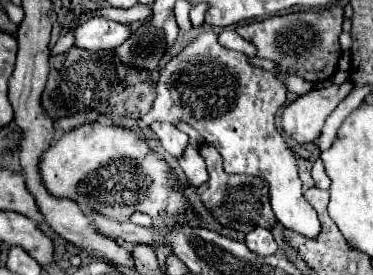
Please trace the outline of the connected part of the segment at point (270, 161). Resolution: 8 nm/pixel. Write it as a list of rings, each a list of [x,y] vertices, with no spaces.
[[[203,30],[199,36],[195,36],[175,58],[171,58],[161,70],[159,78],[155,82],[157,98],[147,112],[149,122],[187,122],[193,126],[207,144],[213,144],[215,150],[223,156],[223,166],[227,174],[247,174],[263,178],[269,184],[269,204],[273,208],[275,218],[285,226],[291,228],[307,238],[315,238],[321,230],[315,210],[309,206],[309,202],[303,198],[301,190],[301,178],[297,174],[297,156],[289,148],[289,144],[283,140],[283,136],[275,128],[275,112],[285,104],[287,100],[287,88],[281,86],[277,76],[273,72],[261,70],[257,66],[249,64],[249,58],[241,52],[223,48],[217,42],[217,32]]]

